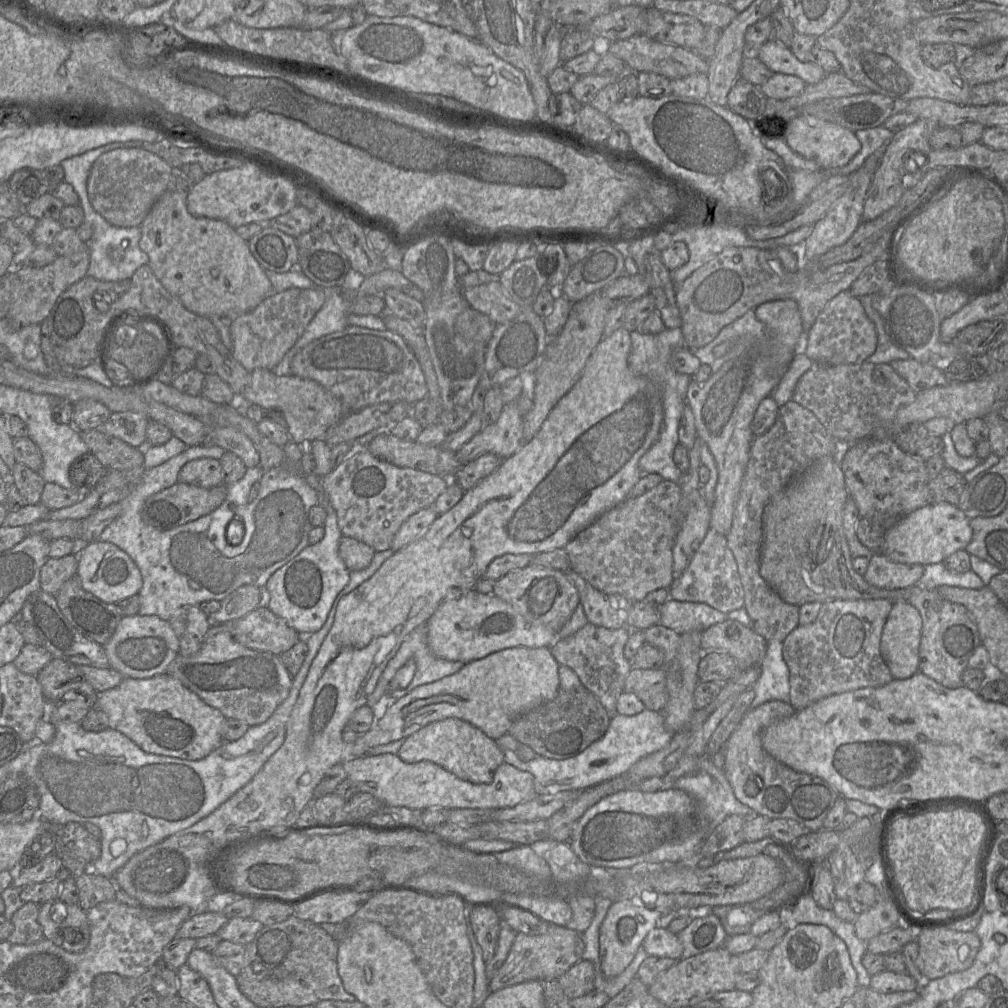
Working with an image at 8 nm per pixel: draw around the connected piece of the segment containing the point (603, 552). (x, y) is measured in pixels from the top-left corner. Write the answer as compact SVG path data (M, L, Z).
M663 480L644 494L628 497L611 508L564 547L571 569L599 591L619 594L630 602L642 601L654 590L669 589L675 579L673 546L681 497L678 483Z

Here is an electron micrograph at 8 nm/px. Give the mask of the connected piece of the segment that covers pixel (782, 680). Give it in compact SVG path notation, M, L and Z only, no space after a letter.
M767 641L765 656L759 664L761 668L760 677L751 687L755 692L755 698L750 709L771 700L789 703L789 669L783 659L782 646L782 641Z

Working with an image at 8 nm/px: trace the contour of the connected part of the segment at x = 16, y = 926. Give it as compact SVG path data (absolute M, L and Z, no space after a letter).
M25 902L12 916L13 931L7 941L13 944L29 945L40 941L43 932L38 923L39 904Z

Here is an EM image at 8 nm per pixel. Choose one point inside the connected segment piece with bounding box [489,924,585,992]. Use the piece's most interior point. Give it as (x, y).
(543, 957)

